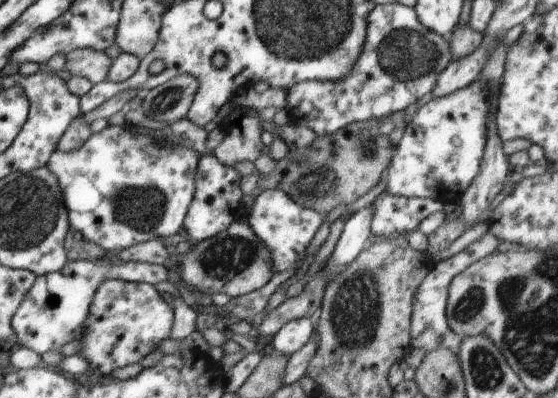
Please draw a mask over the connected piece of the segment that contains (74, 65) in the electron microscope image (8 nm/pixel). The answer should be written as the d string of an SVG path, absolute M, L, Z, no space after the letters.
M85 48L66 55L64 69L72 76L89 79L94 85L105 82L110 77L112 65L113 61L105 52Z

